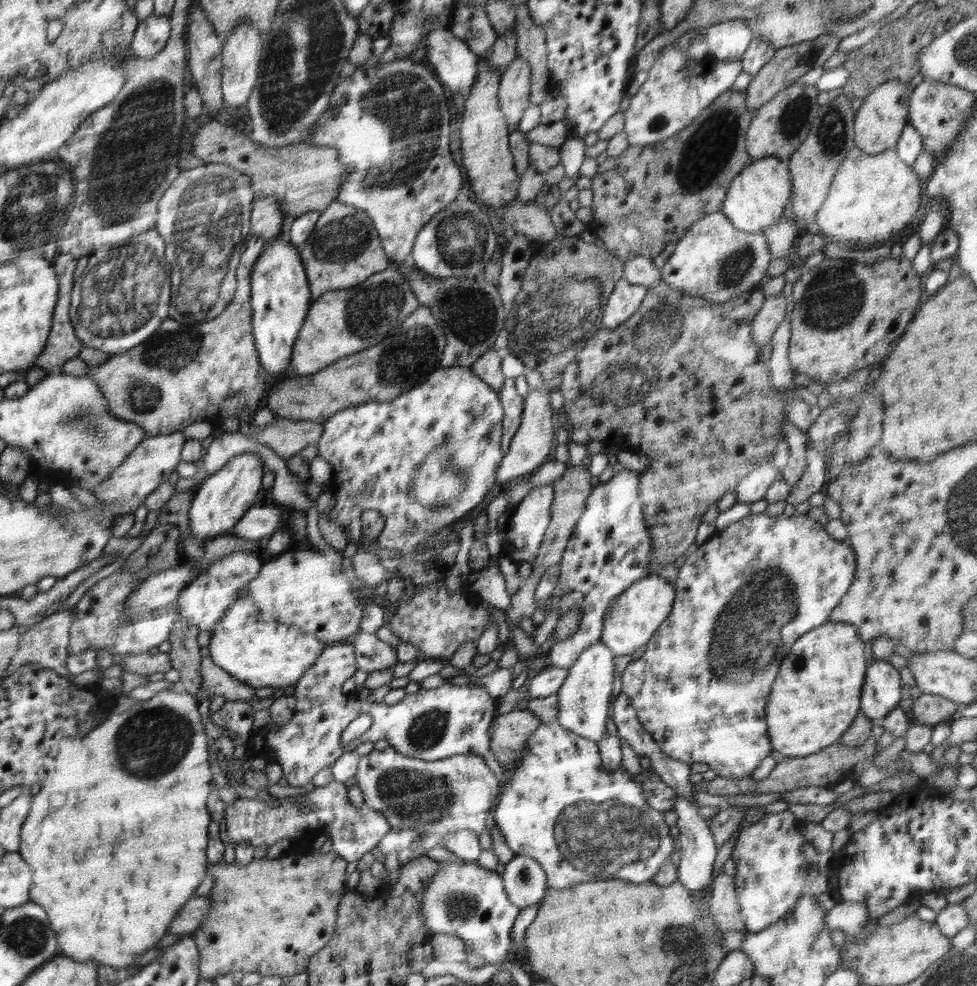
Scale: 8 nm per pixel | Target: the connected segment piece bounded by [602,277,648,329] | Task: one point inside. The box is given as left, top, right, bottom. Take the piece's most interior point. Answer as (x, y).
(625, 299)

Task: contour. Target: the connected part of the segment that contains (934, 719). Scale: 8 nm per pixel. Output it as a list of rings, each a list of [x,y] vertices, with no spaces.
[[[922,693],[913,698],[912,720],[920,725],[935,726],[956,717],[961,707],[940,695]]]

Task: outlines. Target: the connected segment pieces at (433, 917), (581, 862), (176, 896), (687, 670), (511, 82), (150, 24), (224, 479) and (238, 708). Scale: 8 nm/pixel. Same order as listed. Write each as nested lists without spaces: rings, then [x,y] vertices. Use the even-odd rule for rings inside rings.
[[[438,861],[438,872],[424,888],[420,909],[430,935],[446,933],[456,936],[488,964],[501,965],[513,957],[513,927],[521,908],[512,904],[503,887],[501,875],[482,868],[477,861]]]
[[[557,721],[541,722],[538,725],[538,729],[532,732],[528,741],[526,741],[526,751],[518,759],[518,765],[516,765],[514,773],[510,775],[508,768],[505,775],[504,785],[499,788],[500,799],[494,810],[494,822],[498,825],[498,830],[500,830],[502,838],[504,838],[504,842],[514,851],[514,854],[530,856],[540,863],[542,869],[546,871],[547,888],[560,890],[562,888],[570,888],[574,884],[580,884],[585,881],[606,879],[626,880],[638,884],[652,880],[653,876],[660,870],[668,858],[677,854],[676,840],[670,836],[670,826],[664,822],[664,814],[646,804],[643,782],[635,781],[634,776],[622,764],[620,764],[618,770],[610,773],[606,772],[606,768],[603,768],[601,762],[597,742],[565,730]]]
[[[164,690],[156,696],[136,704],[121,714],[110,716],[96,730],[86,734],[82,742],[78,742],[74,752],[64,758],[62,766],[58,766],[52,775],[42,782],[40,791],[32,796],[30,812],[20,828],[20,844],[18,853],[30,866],[32,872],[32,888],[30,898],[36,904],[42,904],[46,912],[50,912],[50,924],[54,924],[54,932],[58,932],[58,944],[64,957],[77,962],[95,961],[99,965],[108,965],[115,969],[134,966],[136,959],[151,950],[169,932],[170,922],[176,918],[178,910],[194,896],[196,888],[202,884],[208,868],[206,846],[208,846],[208,795],[212,791],[212,772],[208,759],[208,745],[202,718],[198,712],[198,698],[184,691],[181,693]]]
[[[815,513],[800,516],[771,516],[770,514],[748,514],[738,522],[732,522],[724,530],[716,532],[703,544],[698,546],[694,553],[686,556],[684,565],[678,569],[675,590],[676,599],[672,604],[672,610],[668,618],[658,626],[646,644],[644,654],[637,660],[631,661],[621,674],[622,694],[630,698],[630,704],[636,710],[637,718],[653,738],[658,743],[658,747],[664,754],[686,762],[689,766],[695,762],[705,762],[710,770],[718,772],[718,777],[742,778],[751,776],[752,772],[760,766],[760,762],[766,756],[774,753],[766,724],[766,709],[768,704],[768,694],[770,688],[776,680],[776,674],[780,672],[780,662],[790,652],[791,646],[797,638],[806,632],[829,621],[829,616],[834,608],[840,604],[842,598],[852,585],[856,572],[856,553],[850,545],[848,538],[838,541],[830,536],[828,532],[817,522]]]
[[[516,56],[501,73],[498,98],[509,130],[516,130],[530,106],[531,70],[526,58]]]
[[[153,15],[146,20],[140,20],[133,37],[132,50],[128,55],[150,59],[164,50],[172,32],[170,20],[171,15]]]
[[[243,453],[232,458],[224,469],[205,479],[195,491],[189,508],[189,527],[196,539],[214,538],[230,533],[254,503],[260,501],[263,468],[266,466],[262,464],[260,457],[260,454],[256,456],[254,453]]]
[[[226,700],[218,711],[212,713],[211,720],[215,727],[244,735],[253,727],[254,712],[253,706],[246,701]]]

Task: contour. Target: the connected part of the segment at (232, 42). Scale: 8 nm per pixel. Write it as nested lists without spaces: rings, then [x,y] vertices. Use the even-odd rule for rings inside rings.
[[[246,20],[242,24],[238,24],[233,34],[223,42],[220,80],[222,96],[226,106],[244,107],[247,105],[250,92],[254,90],[254,82],[258,80],[261,52],[262,40],[260,32],[254,26],[250,26]]]

